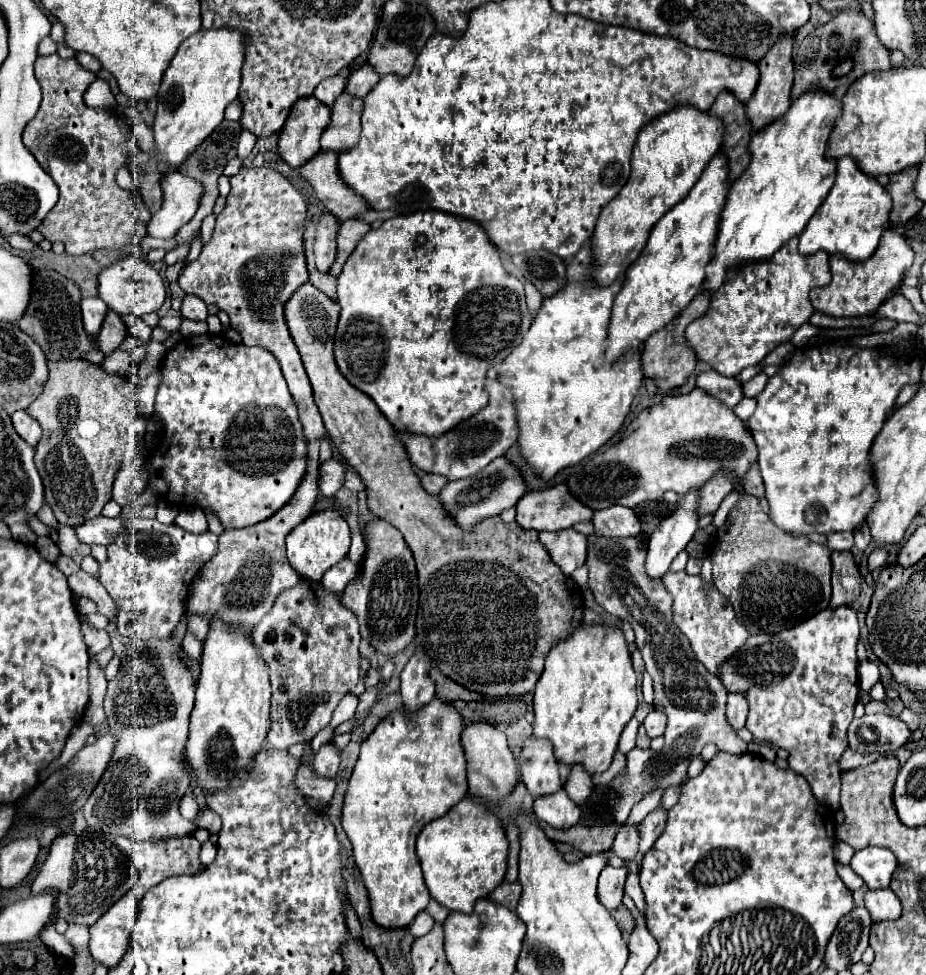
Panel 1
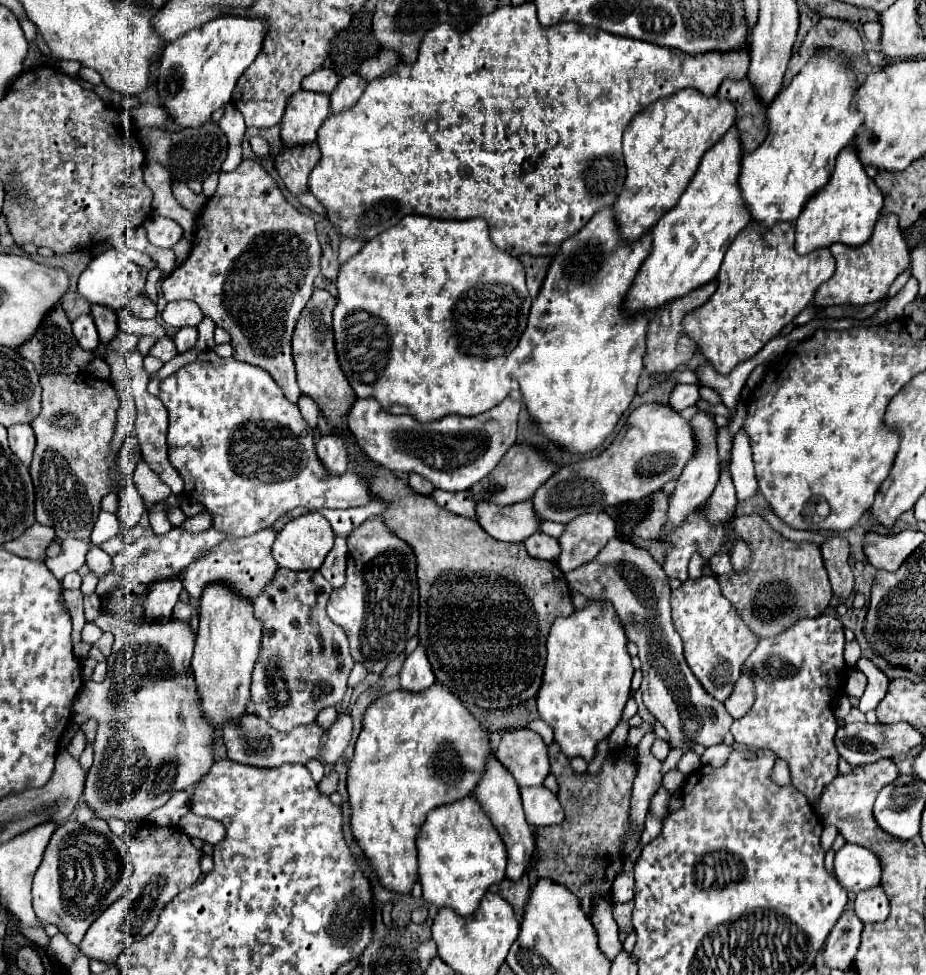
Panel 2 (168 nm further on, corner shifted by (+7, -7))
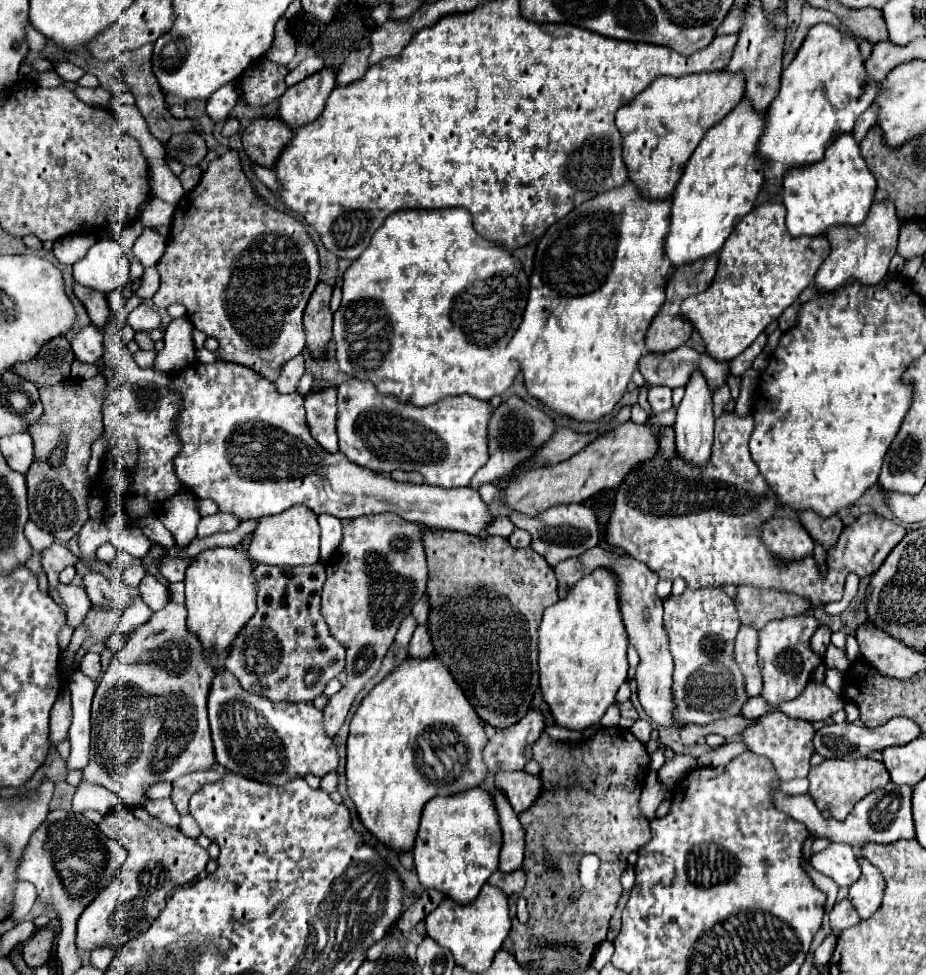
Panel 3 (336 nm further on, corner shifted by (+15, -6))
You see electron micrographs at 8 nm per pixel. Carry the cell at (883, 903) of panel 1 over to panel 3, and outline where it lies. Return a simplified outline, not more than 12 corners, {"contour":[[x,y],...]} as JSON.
{"contour":[[868,860],[850,886],[848,900],[860,918],[882,902],[884,878]]}

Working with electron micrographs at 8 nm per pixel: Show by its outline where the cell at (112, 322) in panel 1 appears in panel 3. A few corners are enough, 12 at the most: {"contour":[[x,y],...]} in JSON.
{"contour":[[74,284],[74,294],[84,304],[92,324],[106,328],[114,314],[106,296]]}

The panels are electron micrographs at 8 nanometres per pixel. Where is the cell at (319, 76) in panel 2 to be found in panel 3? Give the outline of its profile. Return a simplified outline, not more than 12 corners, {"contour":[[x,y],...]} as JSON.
{"contour":[[318,56],[302,60],[286,78],[288,86],[324,68]]}

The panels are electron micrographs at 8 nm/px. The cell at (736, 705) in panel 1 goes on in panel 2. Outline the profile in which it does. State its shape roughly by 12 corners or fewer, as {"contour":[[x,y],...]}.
{"contour":[[742,671],[726,705],[734,719],[754,703],[754,679]]}

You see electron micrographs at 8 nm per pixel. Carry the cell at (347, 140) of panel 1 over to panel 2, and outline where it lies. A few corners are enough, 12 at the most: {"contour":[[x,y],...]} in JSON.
{"contour":[[344,77],[330,95],[332,113],[354,107],[366,81]]}

